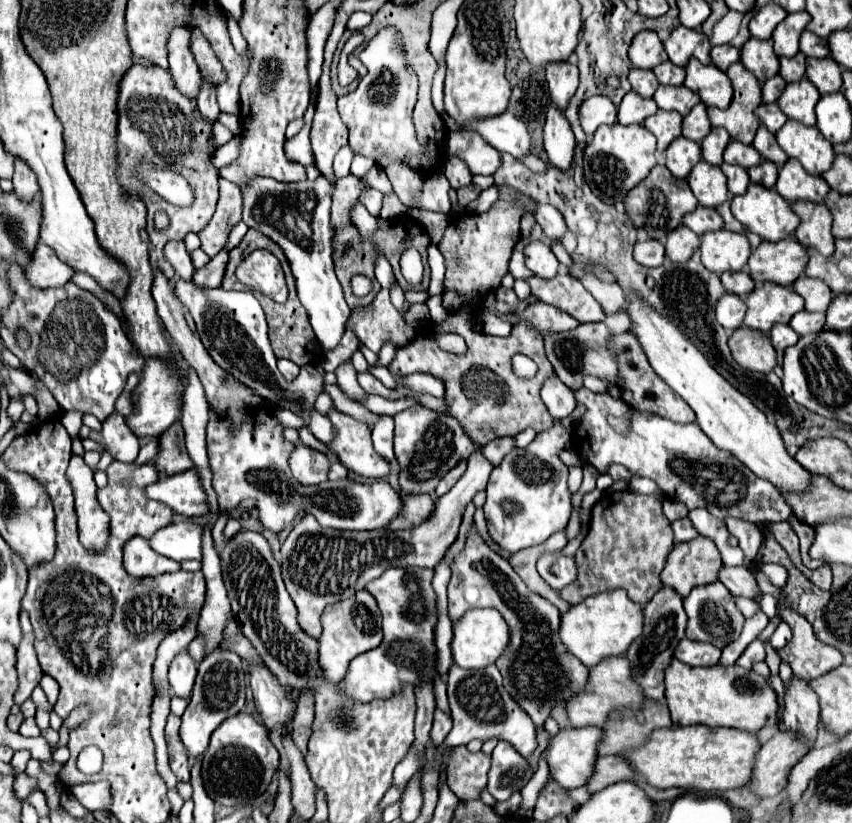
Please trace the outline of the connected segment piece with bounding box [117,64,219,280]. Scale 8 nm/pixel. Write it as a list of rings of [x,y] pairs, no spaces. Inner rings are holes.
[[[135,64],[123,76],[119,84],[119,170],[117,178],[123,188],[139,192],[147,206],[147,234],[151,238],[151,264],[153,268],[161,268],[169,280],[175,278],[173,266],[163,258],[163,246],[169,240],[183,240],[189,232],[199,232],[211,220],[217,200],[219,200],[219,170],[211,164],[215,154],[213,148],[213,124],[203,122],[195,102],[191,98],[183,98],[179,90],[175,90],[175,82],[171,82],[171,72],[159,66],[143,66]],[[139,162],[151,162],[153,166],[177,166],[177,170],[187,178],[193,188],[195,200],[191,206],[171,206],[171,202],[163,202],[159,194],[151,194],[143,182],[135,182],[131,178],[131,170],[139,166]],[[157,210],[165,210],[169,214],[169,228],[157,232],[153,226],[153,214]]]

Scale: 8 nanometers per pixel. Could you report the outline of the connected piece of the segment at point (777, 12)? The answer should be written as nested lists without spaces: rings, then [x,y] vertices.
[[[769,2],[767,6],[759,8],[753,16],[753,20],[749,22],[749,30],[751,30],[751,36],[755,38],[761,38],[761,40],[769,40],[775,26],[787,16],[787,12],[777,6],[775,2]]]

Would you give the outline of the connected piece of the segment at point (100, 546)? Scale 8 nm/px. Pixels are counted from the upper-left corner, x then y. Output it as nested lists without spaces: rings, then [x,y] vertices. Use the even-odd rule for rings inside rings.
[[[71,456],[67,478],[75,492],[75,510],[77,510],[77,530],[79,542],[91,550],[101,552],[107,548],[109,538],[109,518],[107,512],[101,510],[95,498],[95,482],[91,468],[83,462],[83,456]]]

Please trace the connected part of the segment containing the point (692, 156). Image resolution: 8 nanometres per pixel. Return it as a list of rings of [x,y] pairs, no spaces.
[[[679,136],[667,148],[667,168],[675,178],[687,178],[699,160],[701,160],[699,144],[683,136]]]

